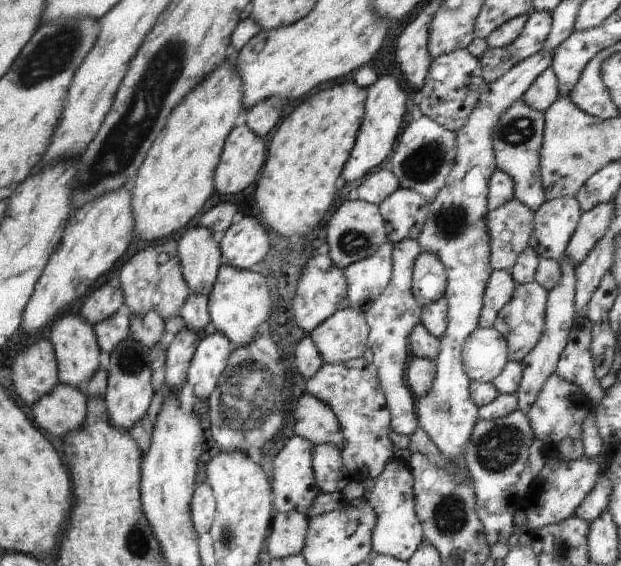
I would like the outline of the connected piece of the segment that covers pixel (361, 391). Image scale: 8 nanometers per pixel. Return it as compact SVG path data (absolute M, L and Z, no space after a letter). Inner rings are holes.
M363 357L344 364L324 363L322 368L307 380L304 390L304 394L310 394L312 398L325 402L334 411L344 436L344 446L340 454L346 468L352 472L358 470L360 474L374 479L384 472L395 451L388 436L392 432L391 414L386 406L384 389L380 386L377 372L374 363L368 364Z

